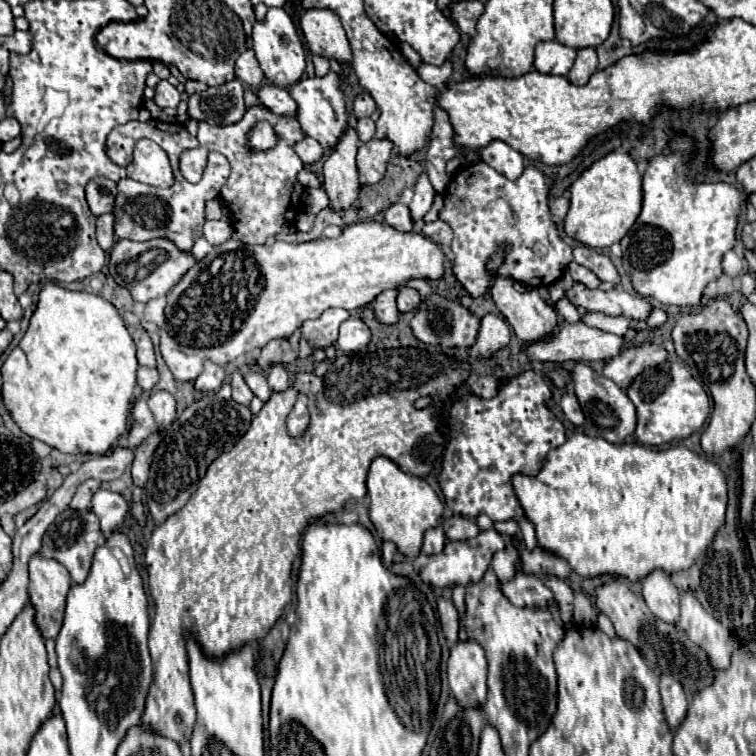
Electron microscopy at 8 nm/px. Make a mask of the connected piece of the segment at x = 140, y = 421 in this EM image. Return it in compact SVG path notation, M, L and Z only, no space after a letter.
M144 397L134 403L132 415L134 415L134 425L132 425L130 435L128 435L128 447L134 449L156 431L156 421L154 421L154 415L152 415Z

